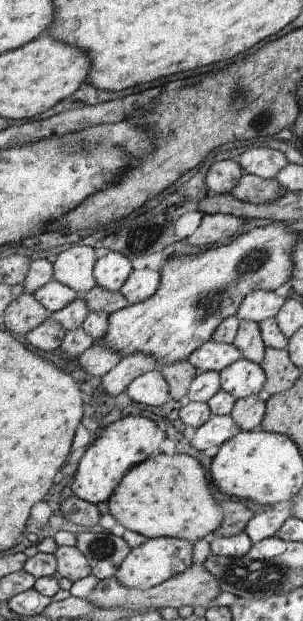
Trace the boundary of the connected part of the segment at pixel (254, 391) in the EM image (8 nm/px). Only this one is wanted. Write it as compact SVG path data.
M240 357L222 369L219 375L220 389L227 391L236 400L251 395L262 395L266 377L259 364L254 364Z

